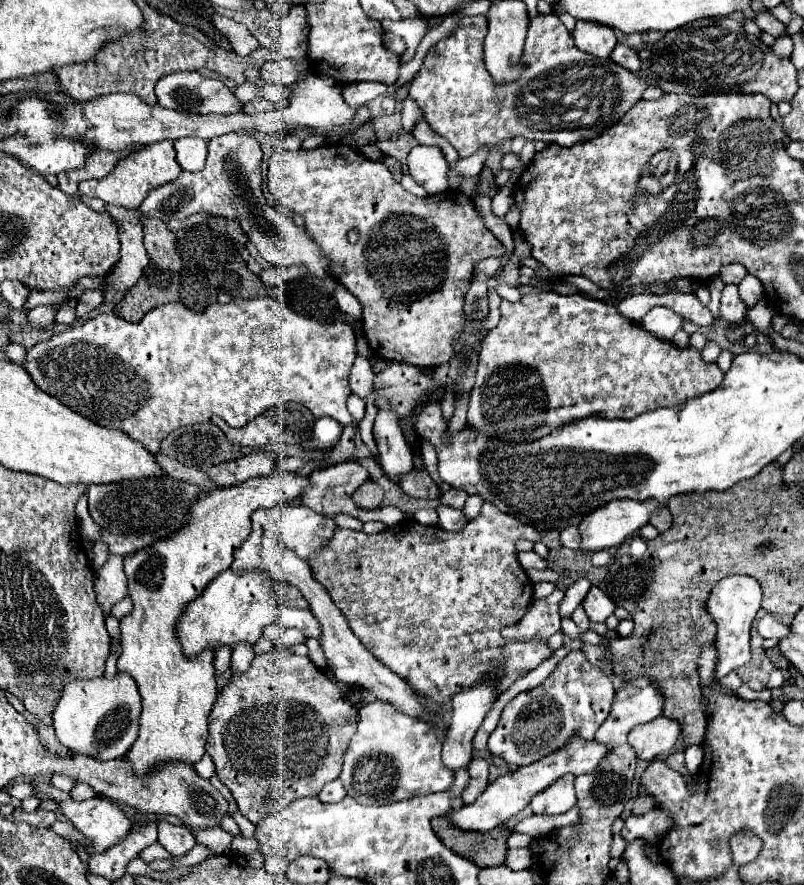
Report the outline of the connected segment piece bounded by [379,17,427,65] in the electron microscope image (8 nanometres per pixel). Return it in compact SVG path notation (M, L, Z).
M422 17L407 18L400 21L381 20L379 21L385 32L393 32L405 39L406 53L403 54L401 65L408 63L416 53L423 34L427 32L427 25Z

